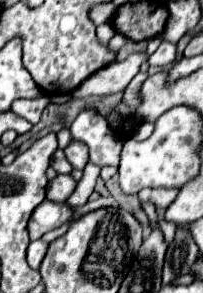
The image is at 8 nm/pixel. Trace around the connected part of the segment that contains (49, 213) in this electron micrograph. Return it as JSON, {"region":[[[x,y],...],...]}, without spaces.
{"region":[[[45,199],[39,205],[39,209],[33,211],[33,215],[29,219],[29,235],[35,241],[43,233],[47,233],[47,231],[51,231],[51,229],[61,227],[63,223],[67,223],[71,217],[73,217],[73,207],[67,201],[57,203],[57,201]]]}

